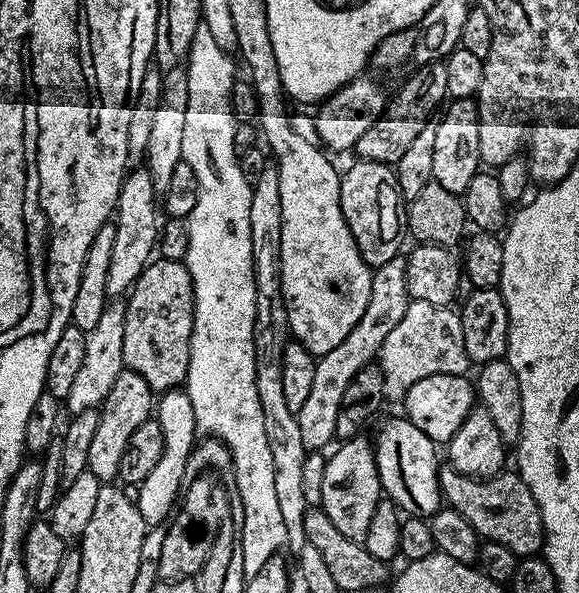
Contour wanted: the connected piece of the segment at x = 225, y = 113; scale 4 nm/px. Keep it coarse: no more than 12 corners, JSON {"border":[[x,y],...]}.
{"border":[[200,25],[185,63],[195,294],[185,390],[229,449],[243,574],[284,550],[257,397],[252,180],[232,52]]}

